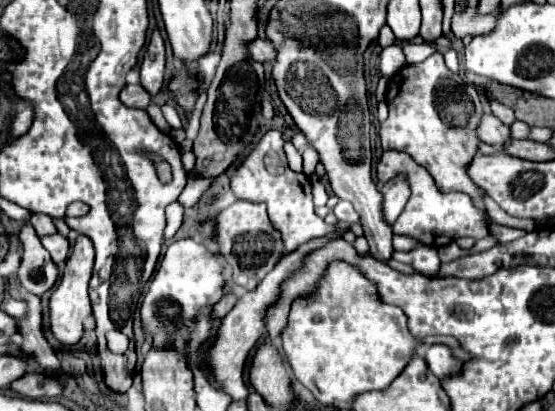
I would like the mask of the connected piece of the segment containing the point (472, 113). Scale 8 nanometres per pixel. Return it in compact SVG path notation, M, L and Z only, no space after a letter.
M436 52L421 63L406 64L394 78L390 78L386 104L390 116L380 126L382 148L408 152L416 164L430 172L442 192L466 192L474 204L484 210L484 190L480 190L466 174L466 166L478 148L474 130L484 114L476 88L464 86L464 82L448 70L443 55Z

